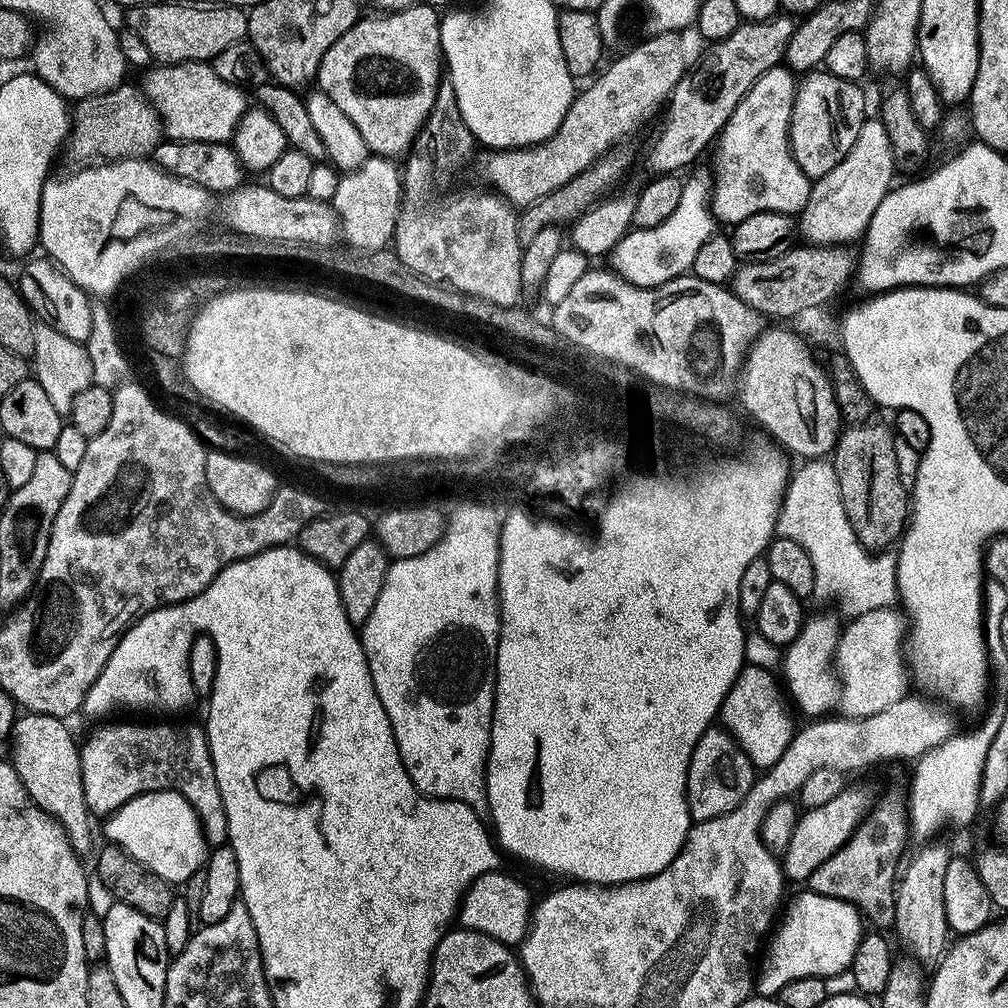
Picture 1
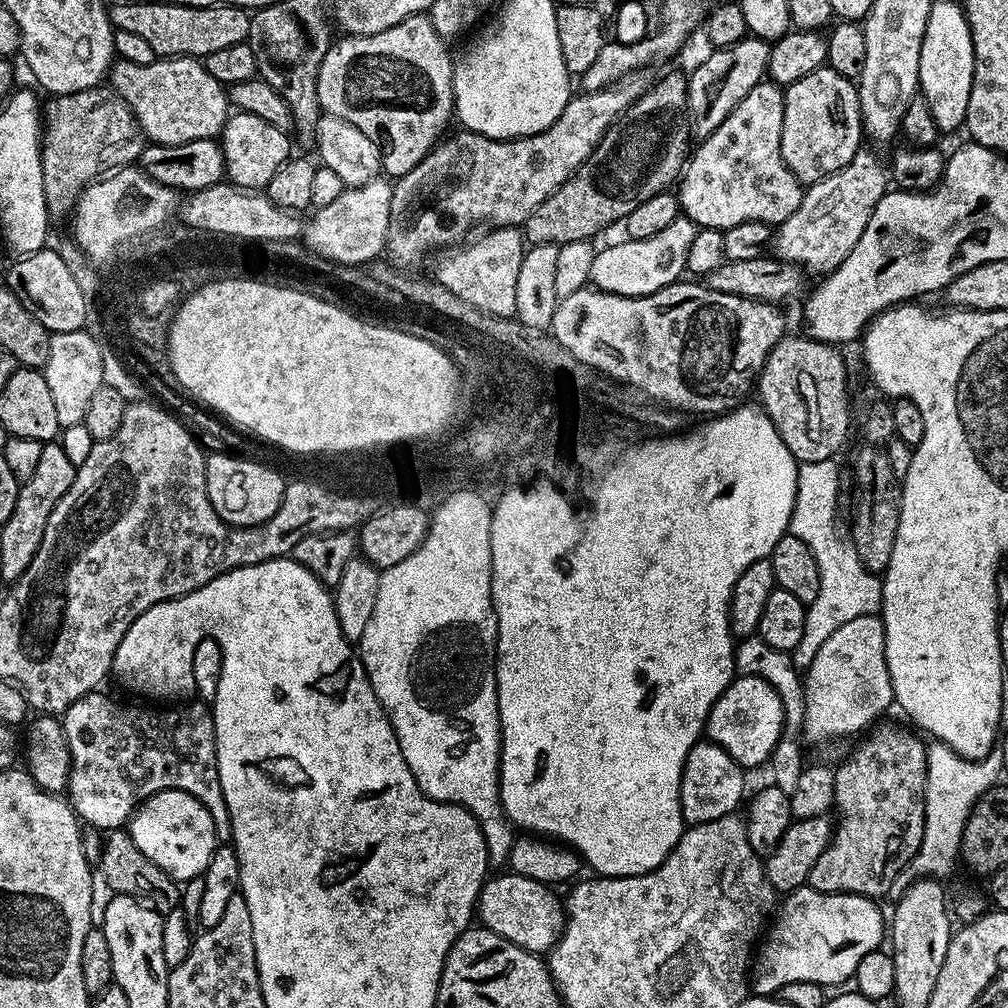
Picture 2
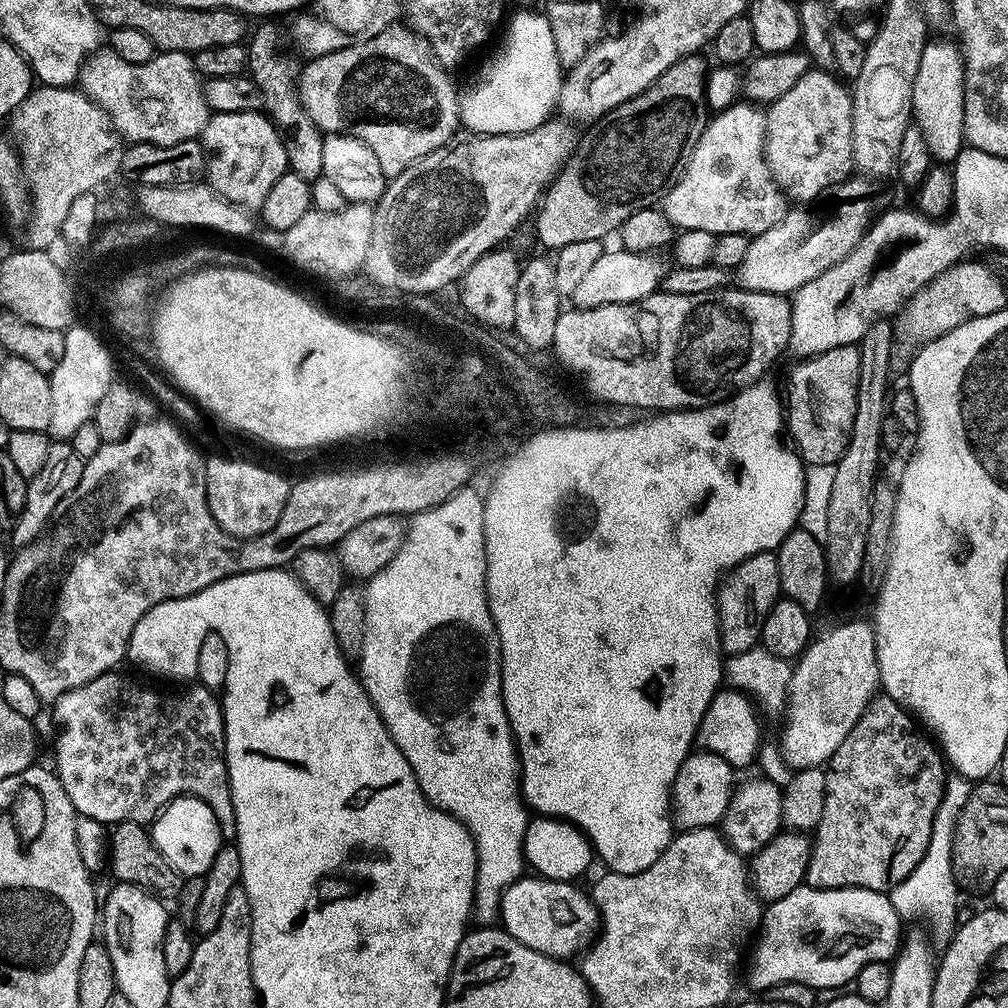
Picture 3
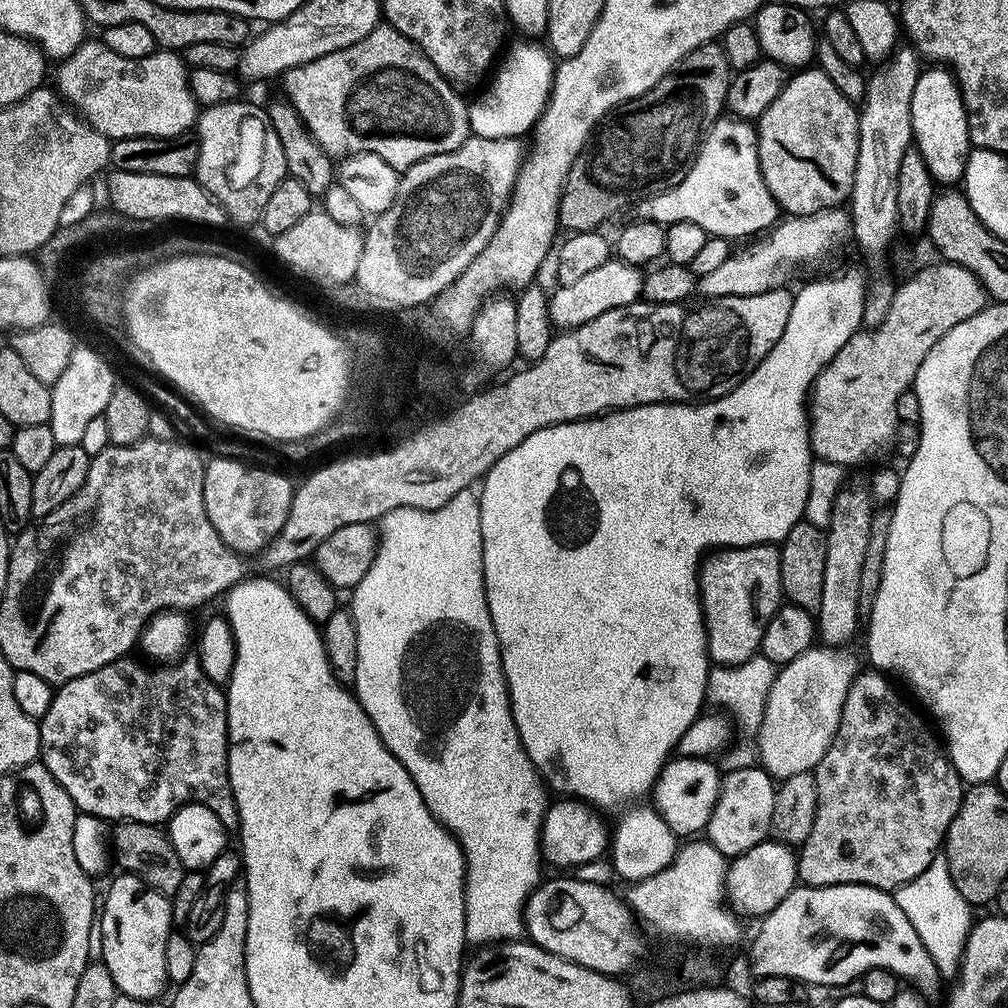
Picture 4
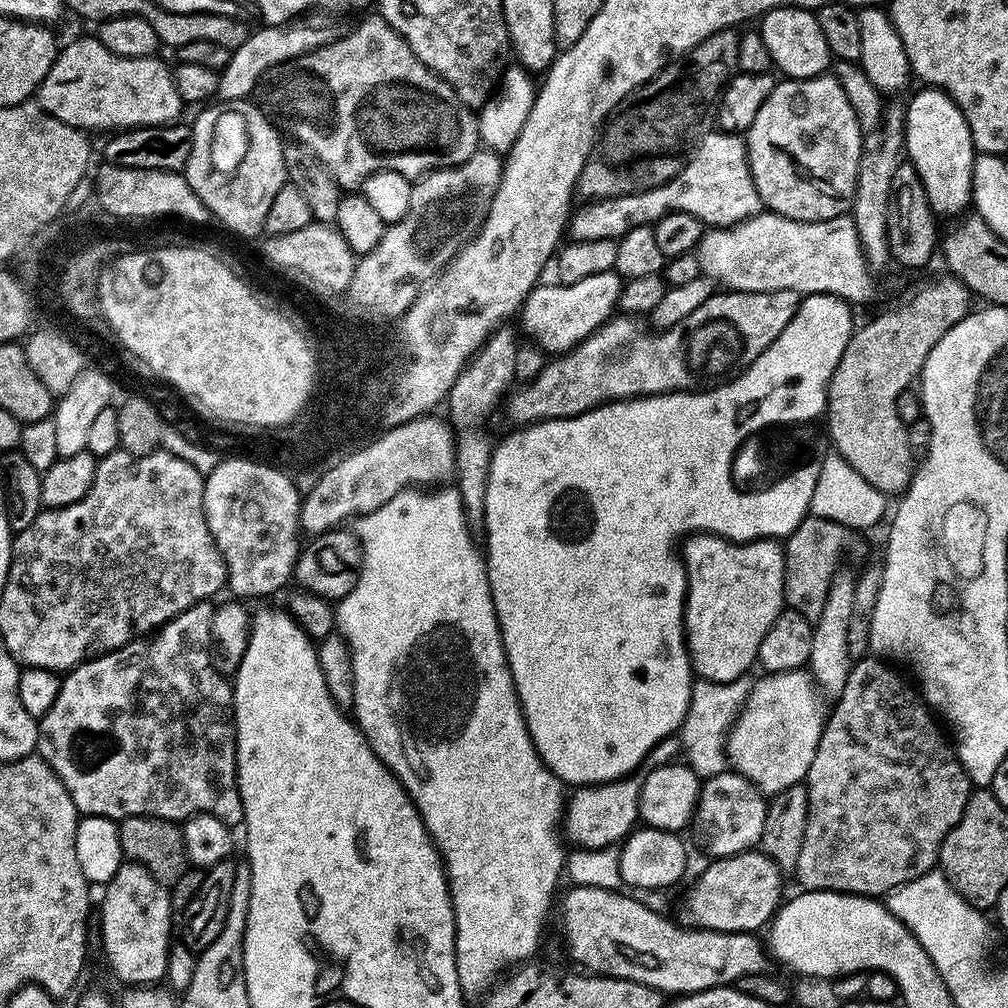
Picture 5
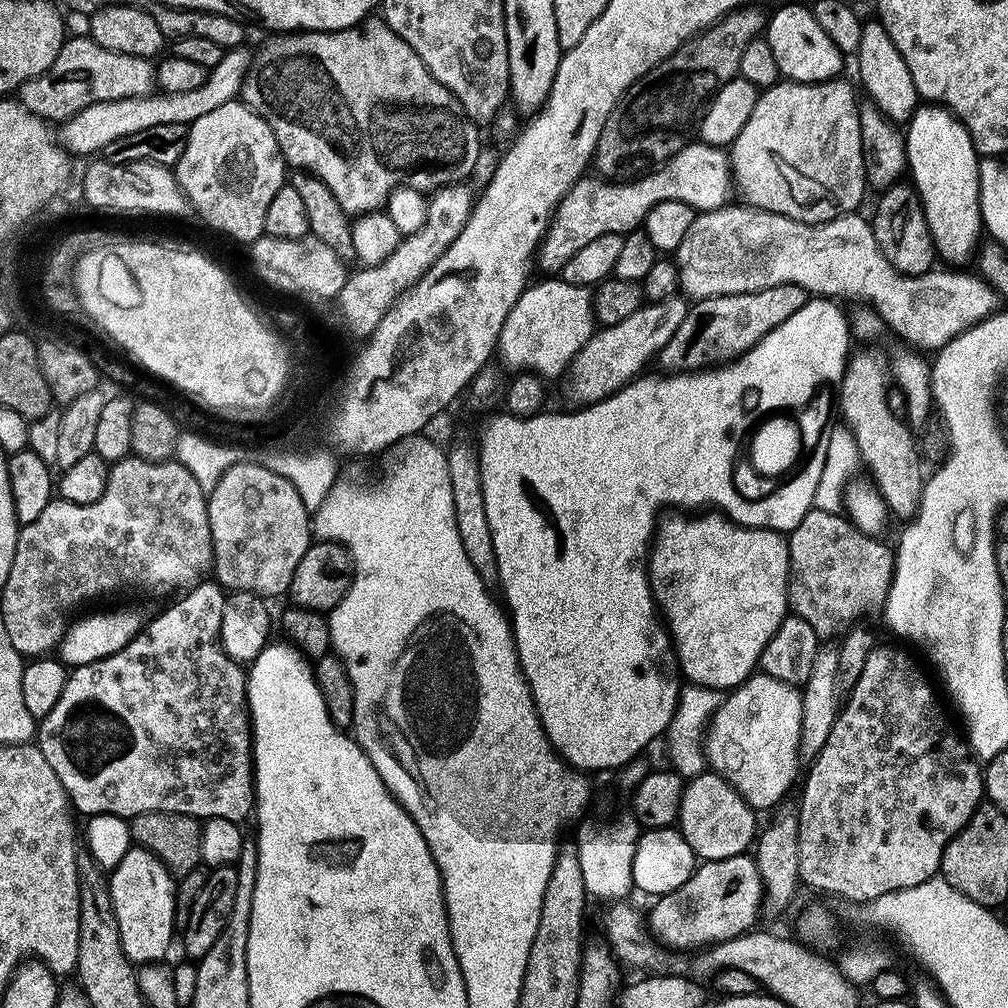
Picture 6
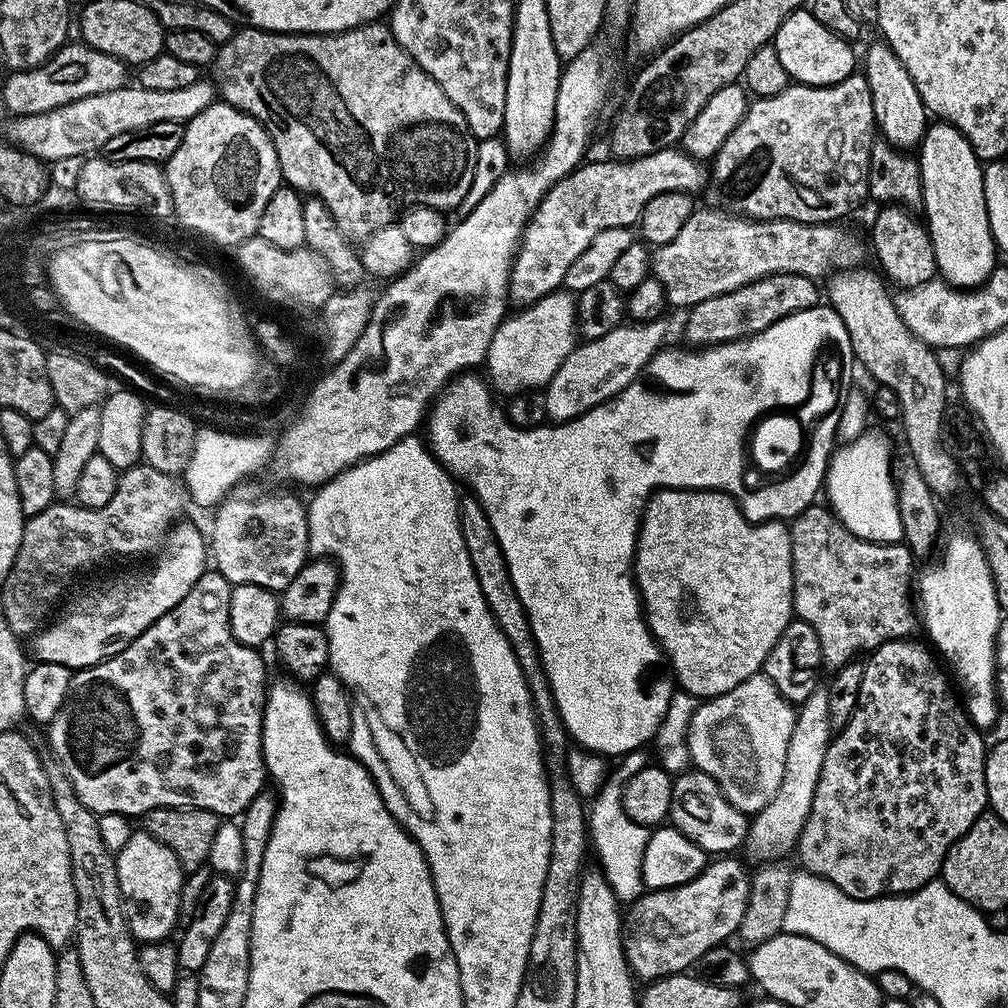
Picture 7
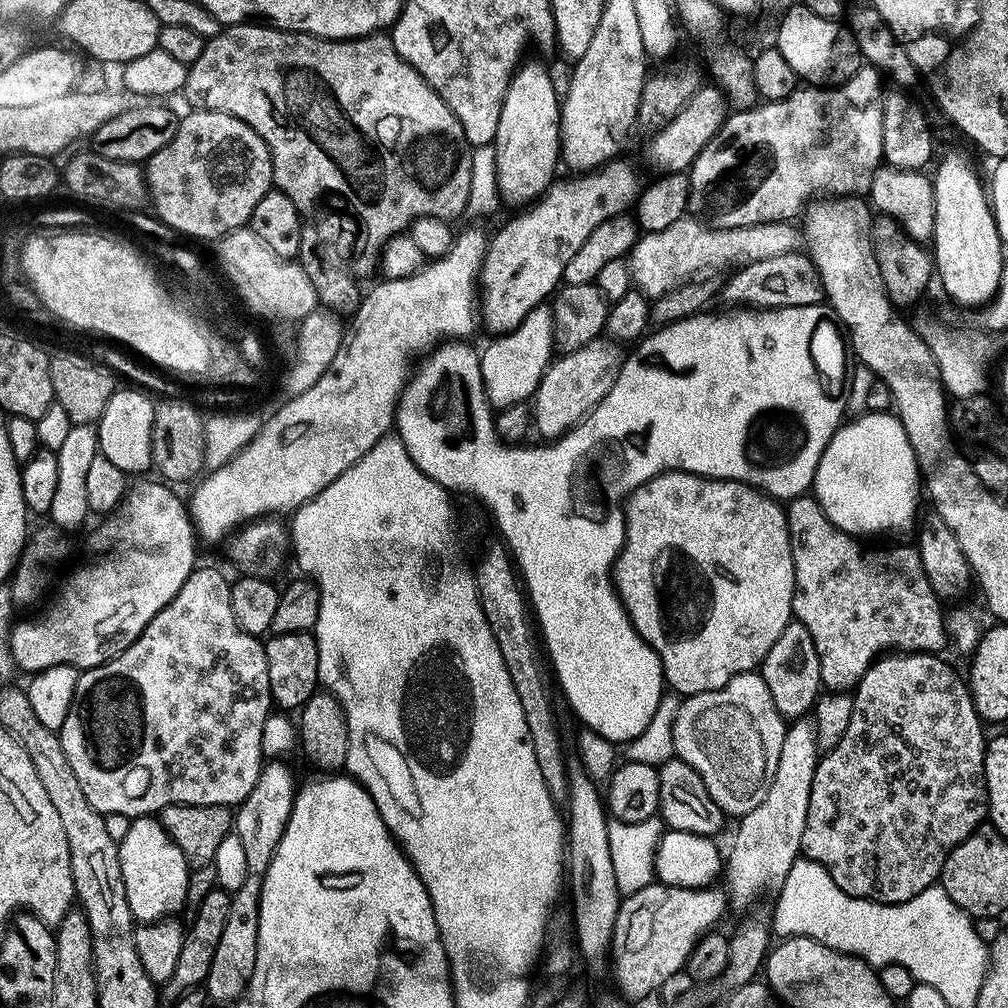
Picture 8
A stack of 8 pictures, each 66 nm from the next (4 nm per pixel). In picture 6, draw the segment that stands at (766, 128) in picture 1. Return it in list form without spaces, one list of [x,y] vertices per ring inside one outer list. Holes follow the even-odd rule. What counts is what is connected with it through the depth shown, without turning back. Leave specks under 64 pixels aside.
[[[703,142],[685,144],[678,155],[670,157],[665,164],[653,167],[647,174],[637,175],[631,182],[585,175],[560,199],[560,205],[553,212],[548,232],[538,249],[538,268],[544,274],[563,273],[566,262],[570,262],[582,246],[594,242],[594,238],[602,238],[602,234],[637,231],[643,225],[646,214],[650,214],[650,210],[654,210],[660,202],[677,200],[700,212],[710,212],[729,203],[728,191],[731,193],[733,188],[729,153]]]

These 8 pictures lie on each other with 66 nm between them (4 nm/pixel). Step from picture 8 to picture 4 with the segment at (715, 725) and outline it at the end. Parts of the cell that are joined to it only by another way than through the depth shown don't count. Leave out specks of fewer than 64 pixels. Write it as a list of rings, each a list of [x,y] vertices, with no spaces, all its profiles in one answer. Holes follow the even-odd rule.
[[[813,646],[806,650],[806,654],[798,654],[794,662],[783,665],[777,671],[773,685],[770,686],[769,697],[766,698],[760,735],[757,737],[757,744],[760,747],[759,763],[764,771],[777,781],[786,780],[791,775],[812,772],[822,754],[826,754],[840,725],[846,694],[858,671],[855,654],[847,650],[848,648],[844,646],[833,647],[831,650],[824,646]]]

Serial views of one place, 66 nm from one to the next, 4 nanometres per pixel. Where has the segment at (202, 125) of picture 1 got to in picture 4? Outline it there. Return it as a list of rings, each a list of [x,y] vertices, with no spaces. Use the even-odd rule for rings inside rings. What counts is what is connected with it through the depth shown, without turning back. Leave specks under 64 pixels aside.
[[[88,38],[74,54],[59,61],[57,68],[55,91],[65,105],[75,109],[109,141],[135,136],[182,136],[197,123],[198,105],[188,85],[189,69],[175,51],[157,50],[146,58],[131,60],[114,54],[103,39]]]

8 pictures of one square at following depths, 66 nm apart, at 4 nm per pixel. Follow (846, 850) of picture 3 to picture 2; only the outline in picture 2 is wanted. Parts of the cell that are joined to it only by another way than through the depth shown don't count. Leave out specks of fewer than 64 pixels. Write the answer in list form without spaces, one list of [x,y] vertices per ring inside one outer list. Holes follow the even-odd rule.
[[[915,731],[912,732],[876,732],[873,736],[865,735],[865,740],[840,765],[835,765],[832,840],[828,848],[822,850],[822,858],[814,862],[814,870],[810,870],[808,875],[807,887],[820,892],[884,898],[888,896],[897,874],[916,857],[924,833],[928,750],[925,741],[920,741],[921,737]]]

